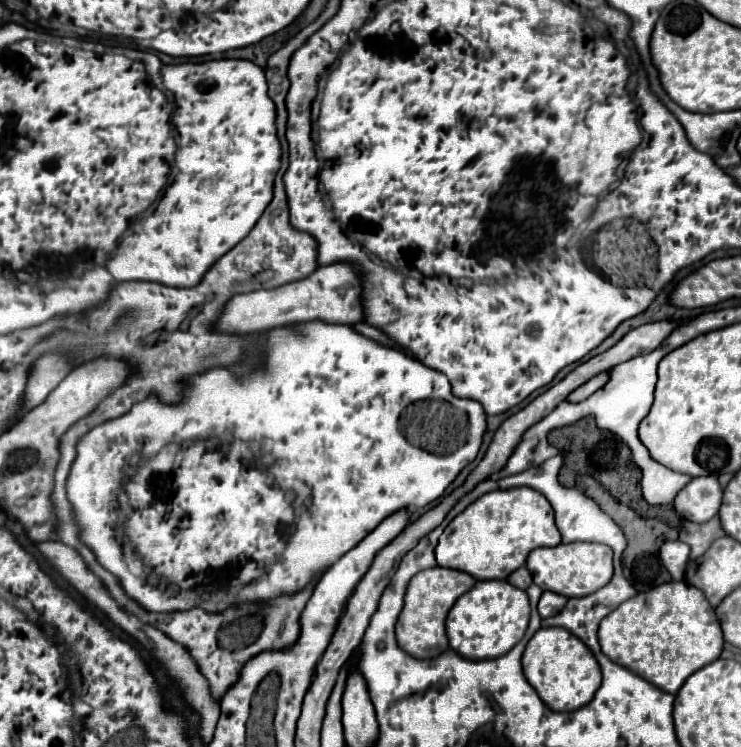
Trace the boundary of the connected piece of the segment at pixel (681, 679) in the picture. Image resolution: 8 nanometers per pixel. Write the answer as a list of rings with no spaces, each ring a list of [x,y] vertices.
[[[666,582],[622,602],[614,612],[610,612],[610,616],[606,616],[600,622],[598,640],[600,640],[602,652],[612,662],[622,664],[630,672],[642,676],[646,682],[658,686],[660,690],[668,694],[676,694],[690,674],[714,662],[720,656],[724,646],[724,636],[722,636],[714,608],[710,606],[710,602],[704,598],[704,594],[698,588],[686,582]]]

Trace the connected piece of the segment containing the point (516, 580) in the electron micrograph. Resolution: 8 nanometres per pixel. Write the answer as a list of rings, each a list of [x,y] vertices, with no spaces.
[[[518,568],[516,572],[512,572],[510,576],[508,576],[508,582],[510,584],[514,584],[516,588],[522,588],[522,590],[526,590],[530,584],[532,584],[532,576],[530,576],[530,572],[528,572],[528,568]]]

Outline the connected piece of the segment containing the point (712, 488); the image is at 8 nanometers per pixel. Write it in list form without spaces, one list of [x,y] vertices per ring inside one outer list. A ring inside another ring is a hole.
[[[700,476],[686,484],[674,500],[678,512],[690,512],[690,520],[700,524],[718,514],[722,504],[722,486],[716,476]]]

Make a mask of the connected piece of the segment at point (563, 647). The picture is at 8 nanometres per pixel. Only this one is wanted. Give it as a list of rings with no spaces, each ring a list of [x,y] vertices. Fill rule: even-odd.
[[[540,628],[528,642],[522,658],[524,676],[540,700],[554,712],[572,712],[590,702],[600,688],[600,668],[592,652],[566,628]]]

